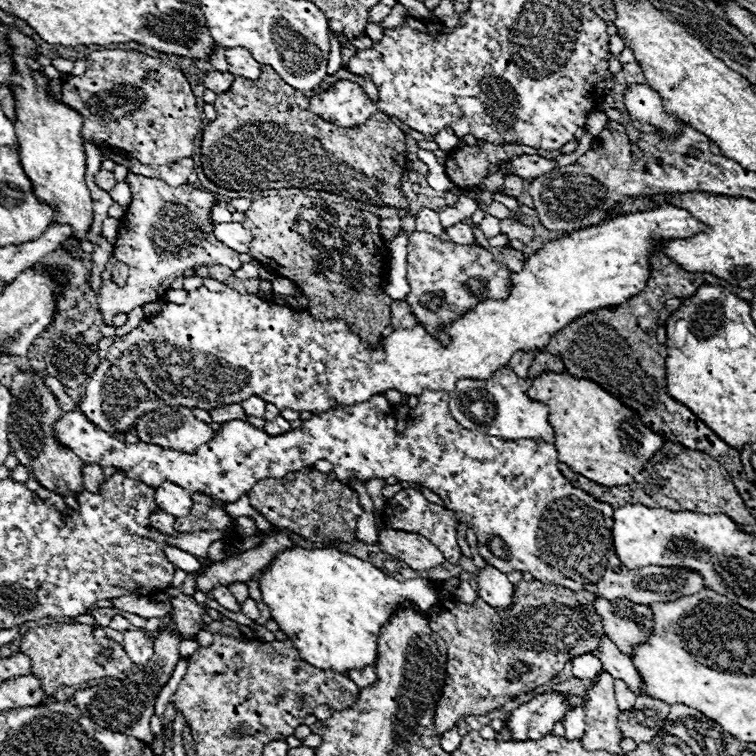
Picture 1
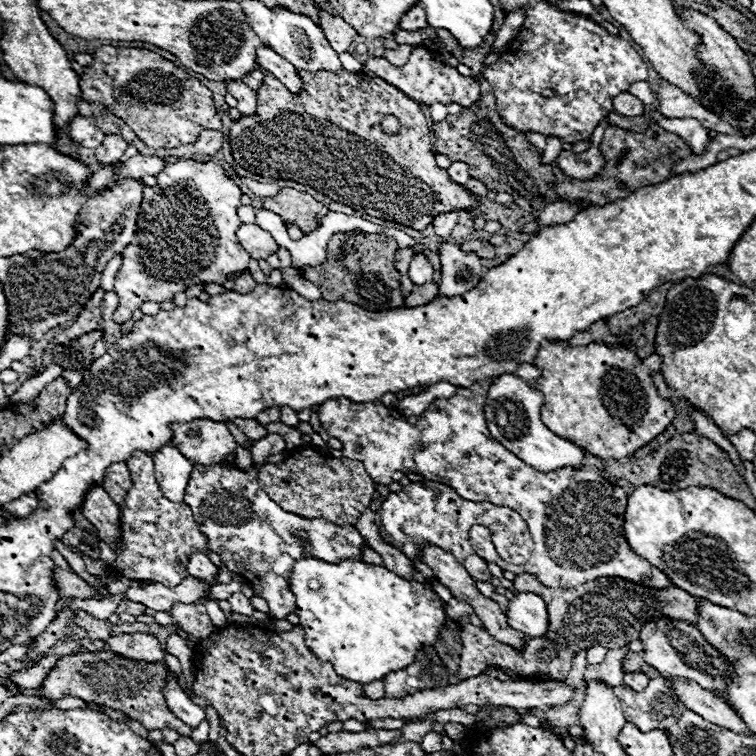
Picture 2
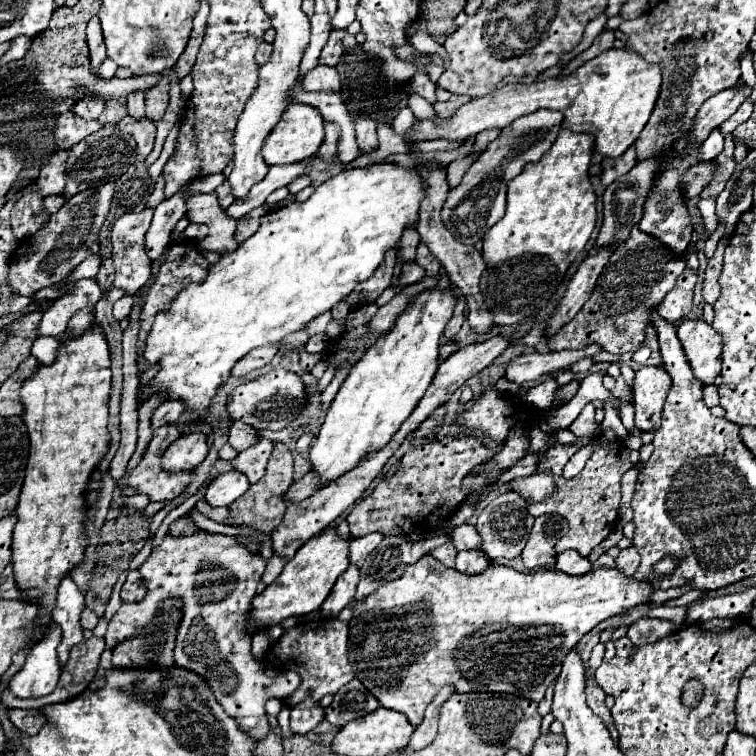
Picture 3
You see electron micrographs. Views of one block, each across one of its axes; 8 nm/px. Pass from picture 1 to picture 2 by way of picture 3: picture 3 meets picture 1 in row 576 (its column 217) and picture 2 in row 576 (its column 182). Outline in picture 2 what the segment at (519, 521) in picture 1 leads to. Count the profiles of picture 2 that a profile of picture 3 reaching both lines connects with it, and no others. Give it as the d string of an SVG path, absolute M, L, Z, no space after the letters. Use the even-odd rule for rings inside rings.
M488 378L488 380L482 380L480 384L474 384L472 388L456 388L456 394L454 394L454 396L450 396L450 398L438 398L436 402L432 402L430 408L428 408L424 414L420 414L418 424L408 424L406 418L404 418L404 414L400 414L400 412L394 410L394 408L384 406L384 404L378 402L378 400L376 400L376 402L368 402L368 404L356 404L356 402L350 402L350 400L346 400L346 398L328 400L328 402L320 404L318 416L320 416L322 428L324 428L332 438L338 438L338 440L342 442L342 456L344 456L344 458L350 458L350 460L360 460L360 462L364 462L366 472L370 474L370 478L372 478L376 484L390 484L392 472L400 470L400 472L404 472L404 474L420 474L420 476L424 476L424 478L428 478L428 480L434 480L434 482L440 480L440 482L444 482L446 486L452 486L464 500L472 500L472 502L492 502L492 504L496 504L496 506L506 506L506 508L516 510L516 512L524 518L524 522L526 522L526 526L528 526L528 530L530 530L530 534L532 534L532 538L534 538L534 552L532 552L532 556L530 556L530 560L528 560L526 564L514 565L502 560L502 558L496 554L496 550L494 550L494 546L492 546L492 542L490 542L490 532L488 532L488 528L484 528L484 526L472 526L472 528L470 528L470 542L472 542L472 548L476 550L476 554L480 554L480 558L484 558L486 562L498 564L502 570L510 570L510 572L514 572L516 576L518 576L518 574L536 574L536 576L540 578L540 582L544 582L544 586L556 586L556 588L576 588L576 586L580 586L580 584L592 582L592 580L602 578L602 576L606 576L606 578L620 576L620 578L624 578L624 580L628 580L628 582L636 582L636 584L642 584L642 586L646 586L646 588L656 588L656 590L668 588L668 586L672 584L670 578L668 578L662 570L654 568L650 562L638 558L638 556L630 550L630 546L628 546L628 542L626 542L626 538L624 538L624 528L622 528L622 526L624 526L624 512L626 512L628 494L626 494L620 486L612 486L612 484L610 484L608 480L604 480L598 472L592 472L592 470L588 470L588 468L572 468L572 466L566 466L566 468L552 470L552 472L538 472L538 470L534 470L532 466L528 466L526 462L522 462L520 458L516 458L510 450L506 450L500 442L496 442L496 440L490 436L490 432L488 432L488 428L486 428L484 412L482 412L482 408L484 408L484 396L488 394L490 384L492 384L492 380Z

